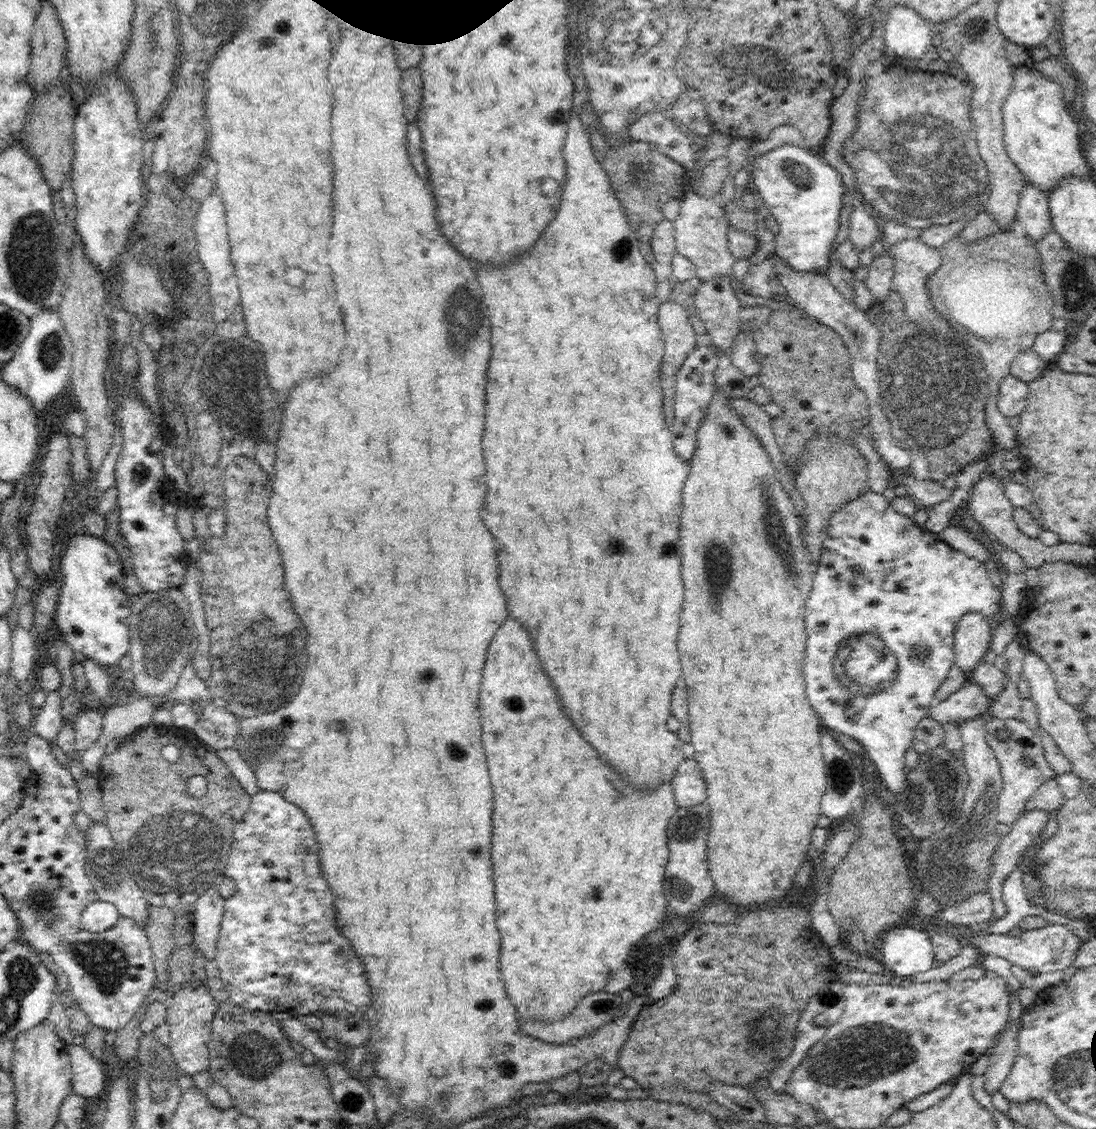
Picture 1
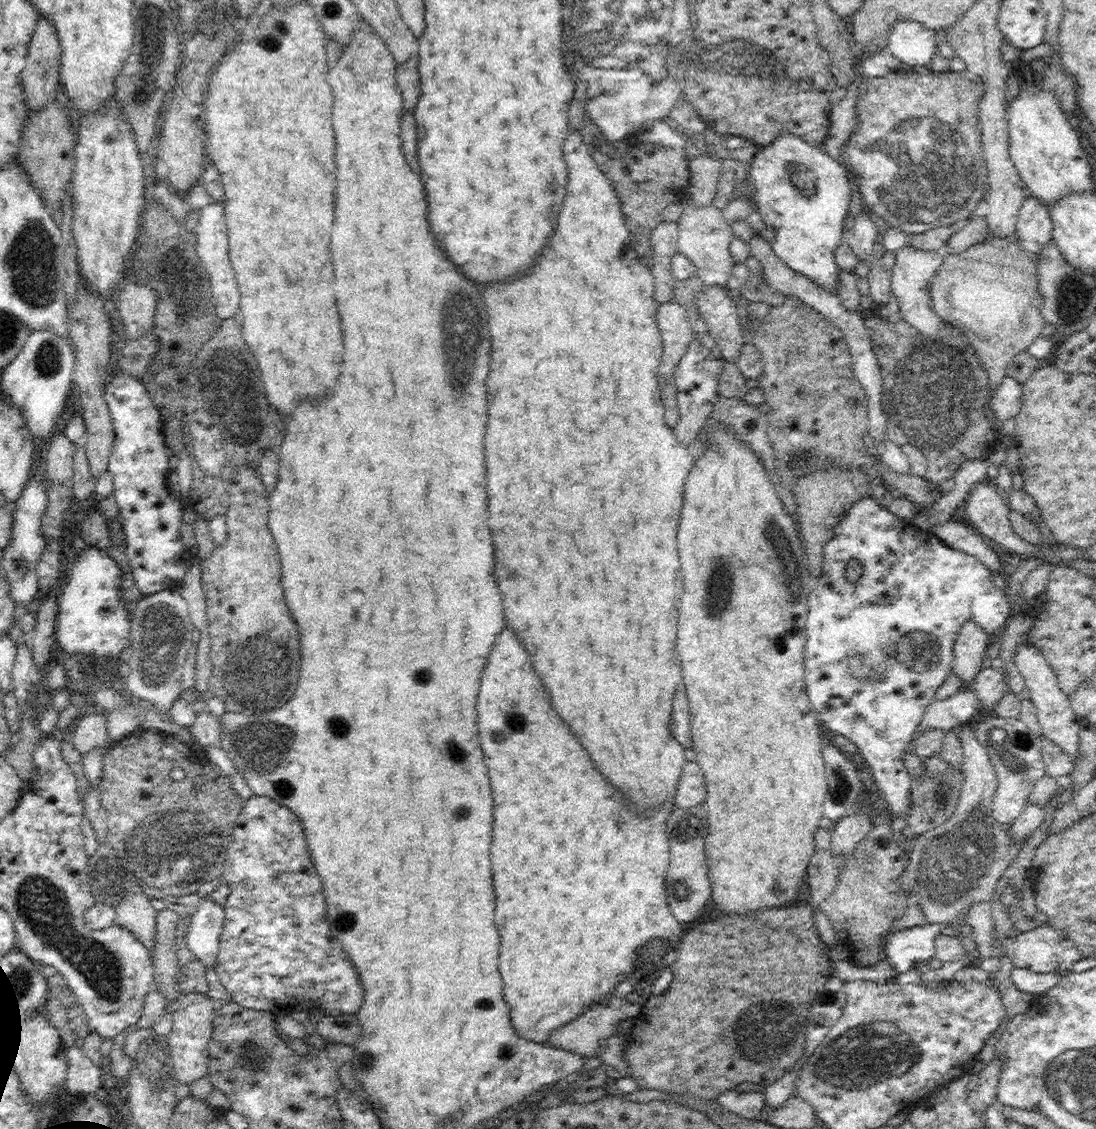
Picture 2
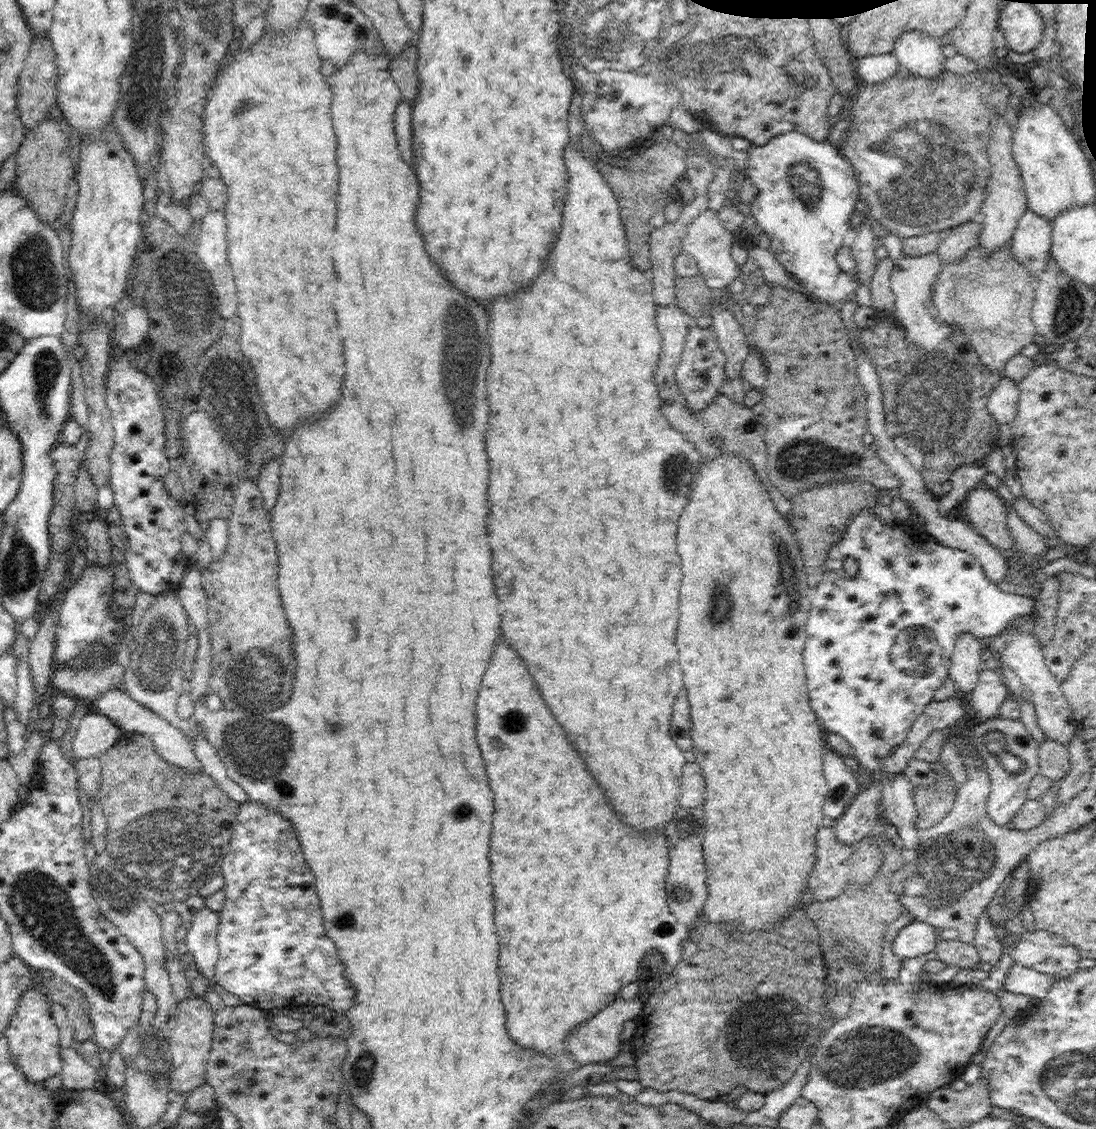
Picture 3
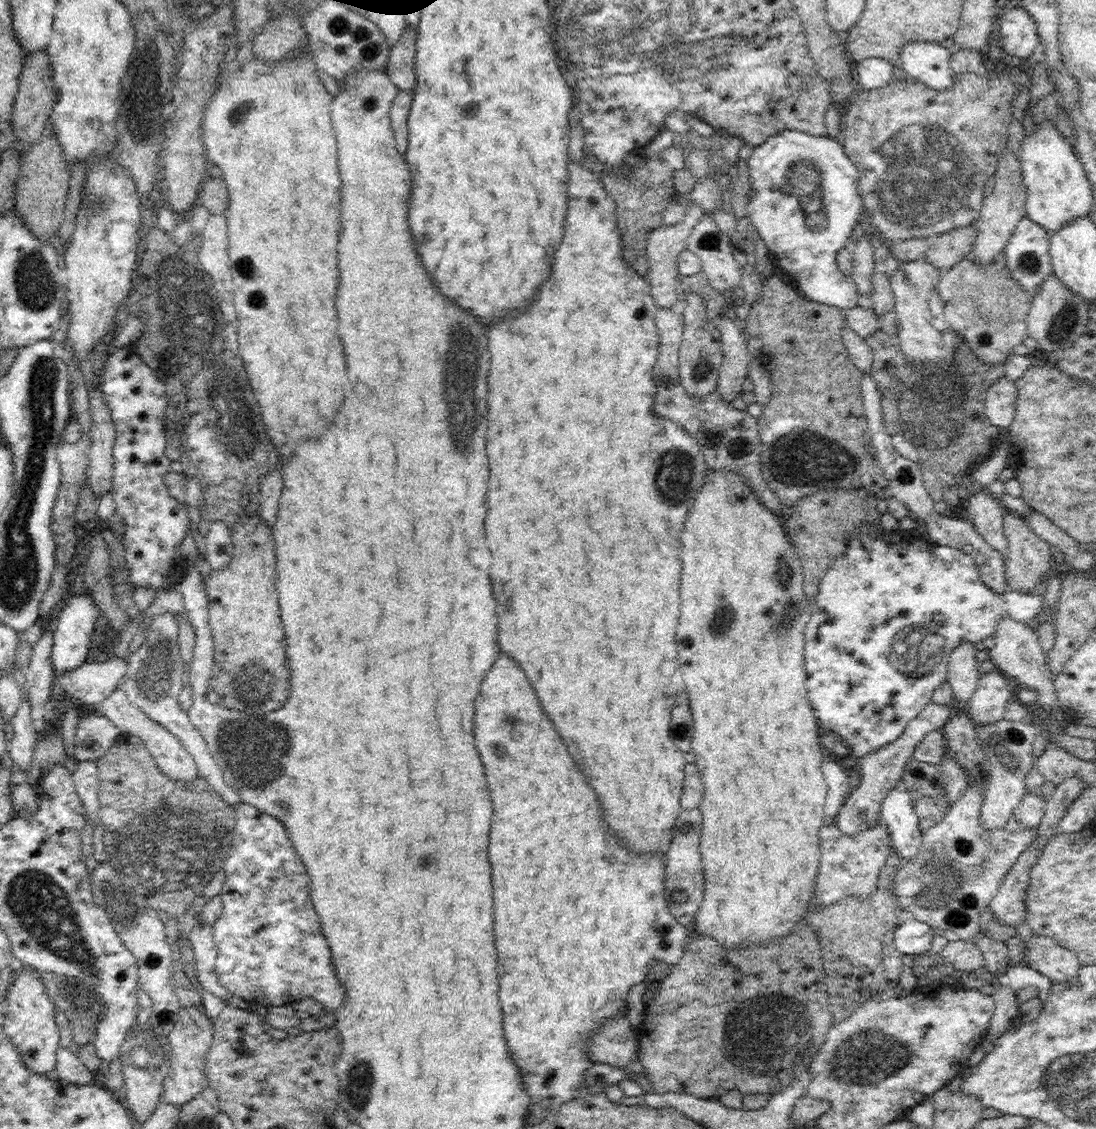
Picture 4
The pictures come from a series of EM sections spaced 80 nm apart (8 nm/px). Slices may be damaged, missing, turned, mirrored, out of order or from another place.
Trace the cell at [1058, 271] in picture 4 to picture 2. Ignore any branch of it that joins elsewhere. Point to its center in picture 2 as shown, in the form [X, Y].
[1082, 229]

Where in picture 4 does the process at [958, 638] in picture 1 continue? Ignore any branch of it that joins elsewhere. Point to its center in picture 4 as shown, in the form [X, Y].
[963, 677]

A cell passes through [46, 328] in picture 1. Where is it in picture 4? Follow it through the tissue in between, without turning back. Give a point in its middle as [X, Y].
[33, 401]

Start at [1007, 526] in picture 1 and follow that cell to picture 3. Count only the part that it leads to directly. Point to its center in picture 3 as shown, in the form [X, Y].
[988, 512]

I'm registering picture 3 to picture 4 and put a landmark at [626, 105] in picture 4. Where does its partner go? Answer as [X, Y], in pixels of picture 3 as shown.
[626, 105]

